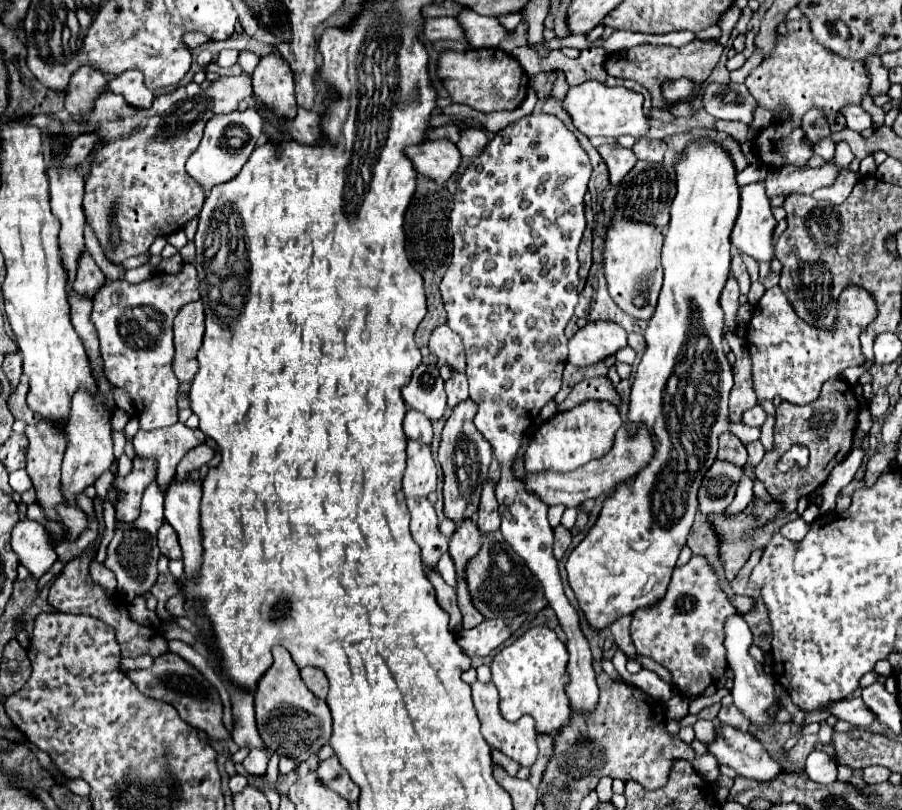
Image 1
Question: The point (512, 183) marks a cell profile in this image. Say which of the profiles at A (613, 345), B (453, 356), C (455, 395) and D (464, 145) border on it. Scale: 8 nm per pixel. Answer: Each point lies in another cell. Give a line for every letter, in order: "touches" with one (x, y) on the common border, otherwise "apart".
A: touches (567, 351)
B: touches (462, 343)
C: touches (467, 385)
D: touches (480, 152)

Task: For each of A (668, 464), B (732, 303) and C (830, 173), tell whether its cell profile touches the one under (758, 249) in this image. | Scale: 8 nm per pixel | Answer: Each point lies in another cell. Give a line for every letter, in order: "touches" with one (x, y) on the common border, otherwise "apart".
A: touches (736, 218)
B: apart
C: touches (766, 192)

